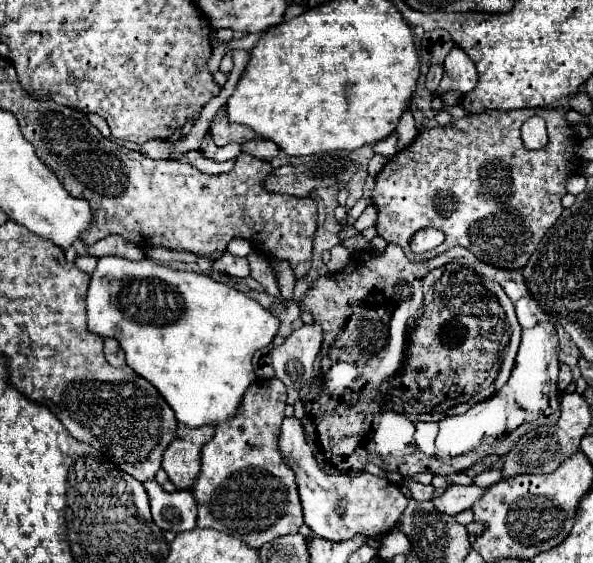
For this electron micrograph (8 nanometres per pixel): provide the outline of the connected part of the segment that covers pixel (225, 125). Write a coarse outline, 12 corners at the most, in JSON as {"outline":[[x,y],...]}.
{"outline":[[223,113],[213,119],[215,145],[257,139],[249,127],[230,124]]}

